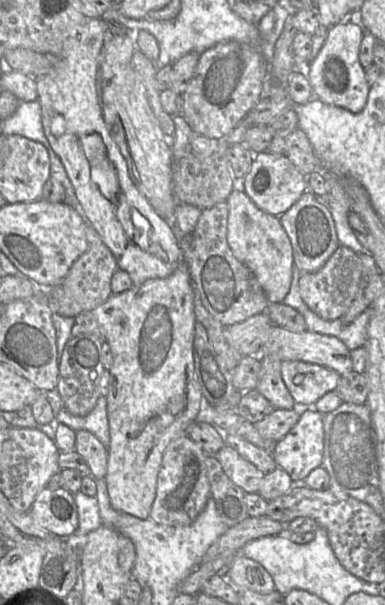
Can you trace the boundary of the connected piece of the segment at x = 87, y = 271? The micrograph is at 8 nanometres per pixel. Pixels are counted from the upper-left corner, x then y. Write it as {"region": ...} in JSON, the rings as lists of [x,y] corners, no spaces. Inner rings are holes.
{"region":[[[86,223],[88,249],[72,264],[61,283],[46,289],[47,300],[52,313],[75,318],[83,312],[91,312],[112,295],[111,280],[118,269],[113,253],[104,244],[97,231]]]}

